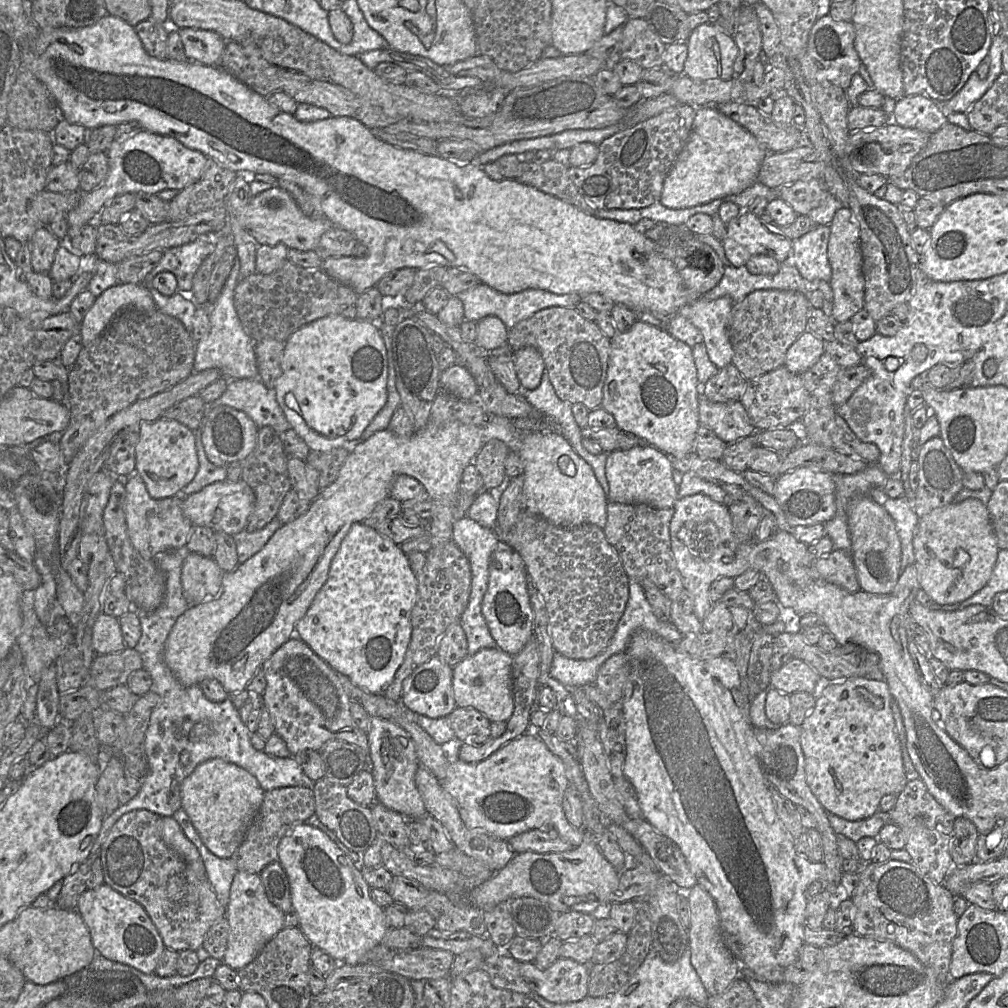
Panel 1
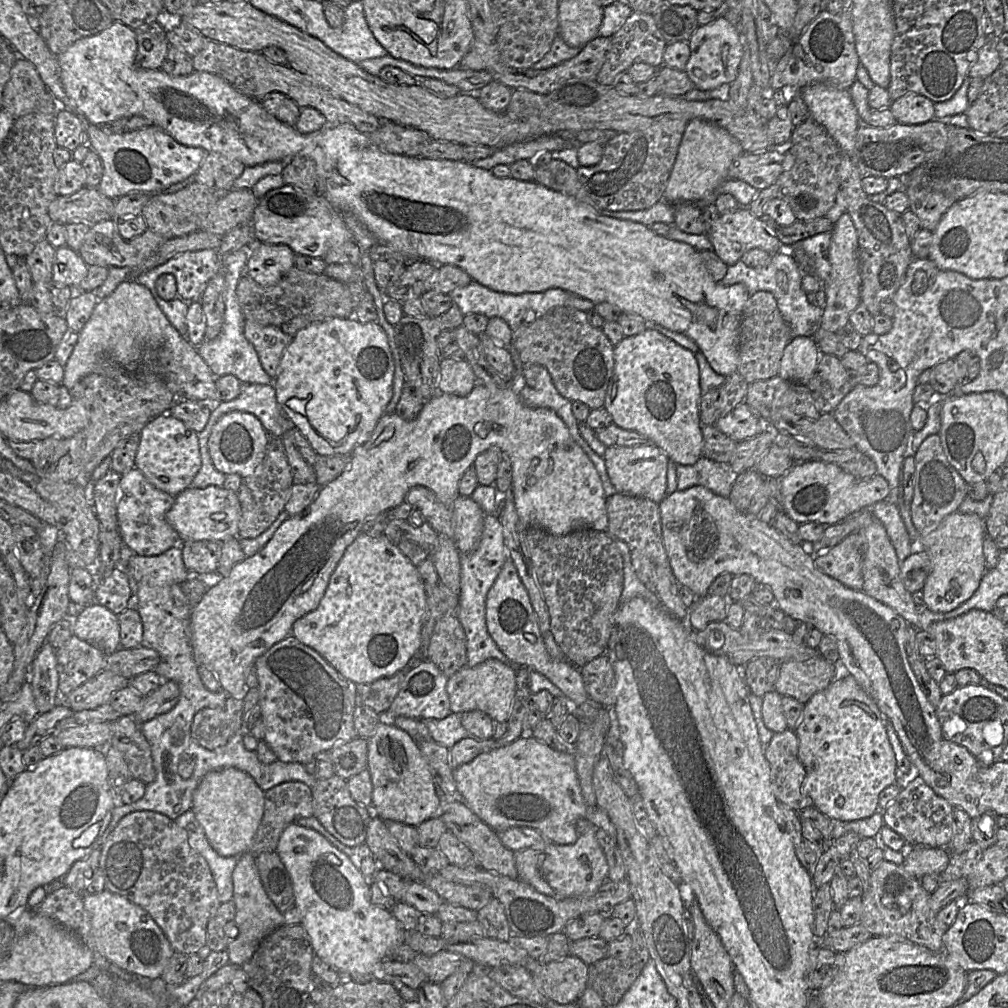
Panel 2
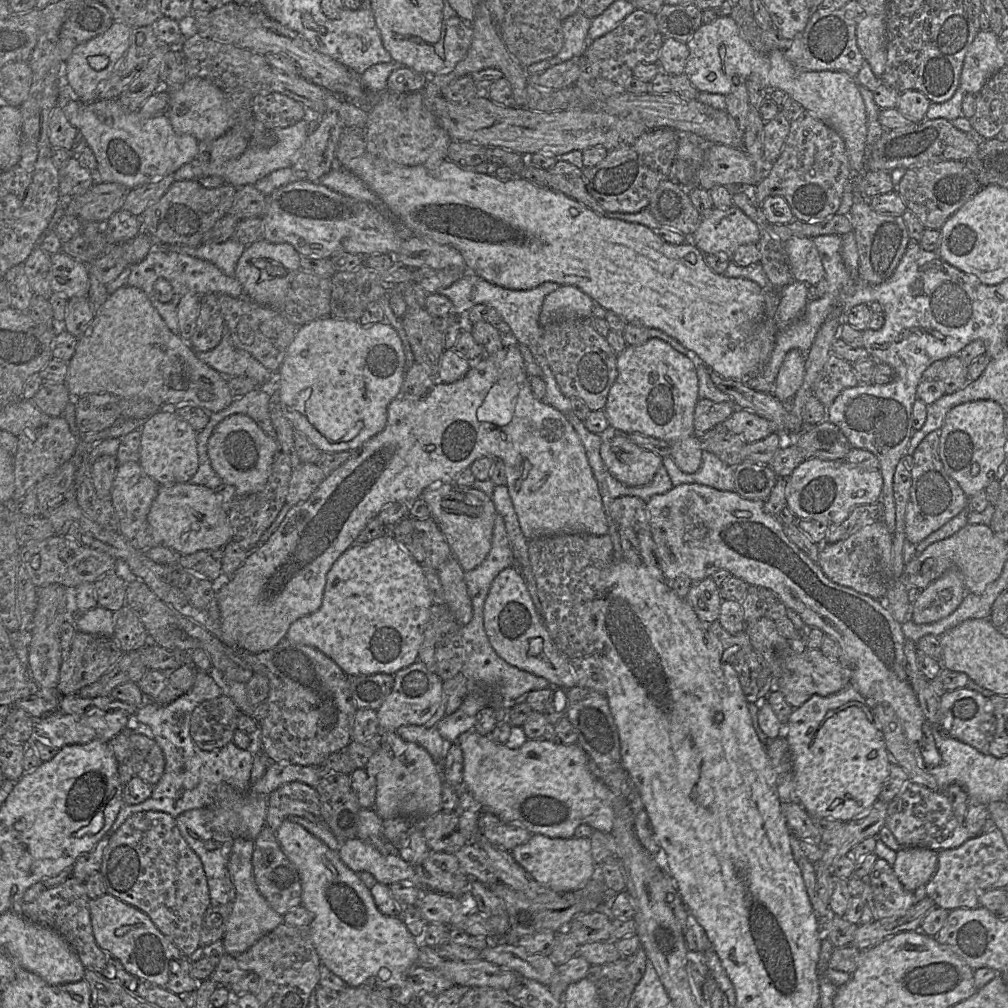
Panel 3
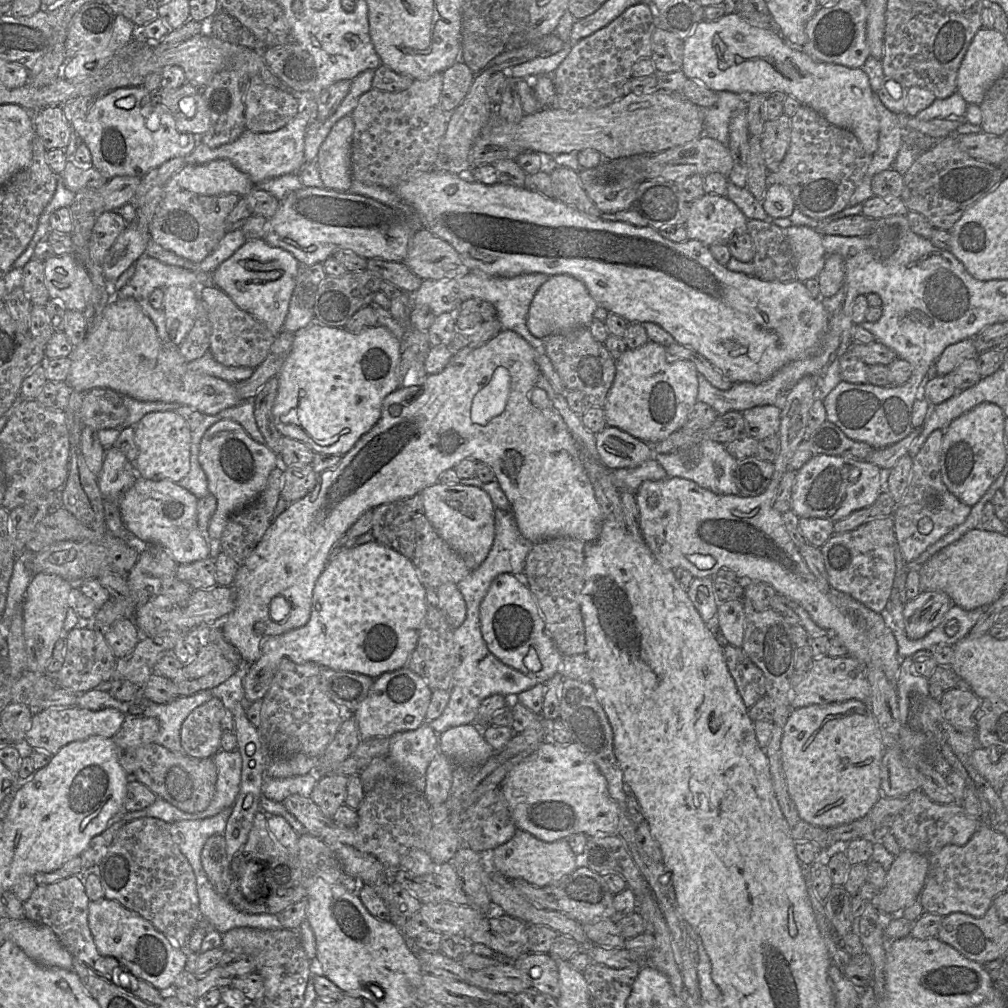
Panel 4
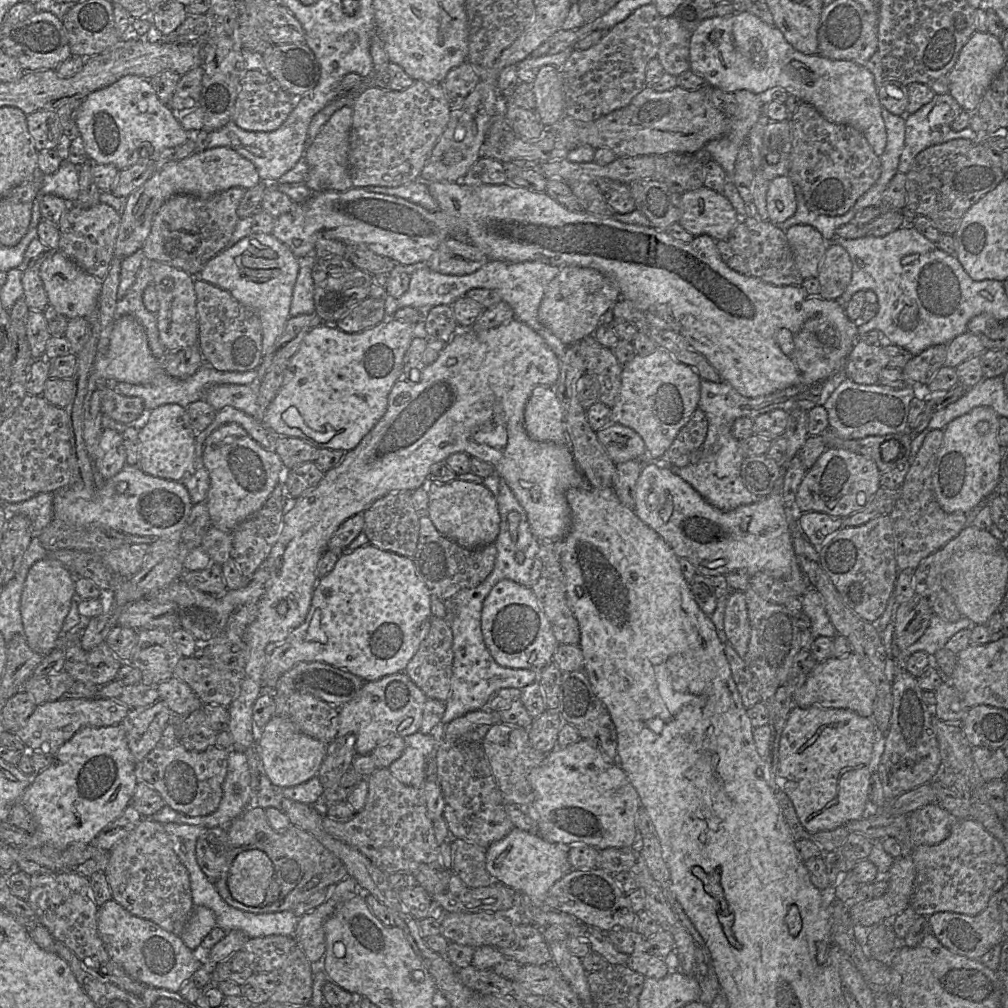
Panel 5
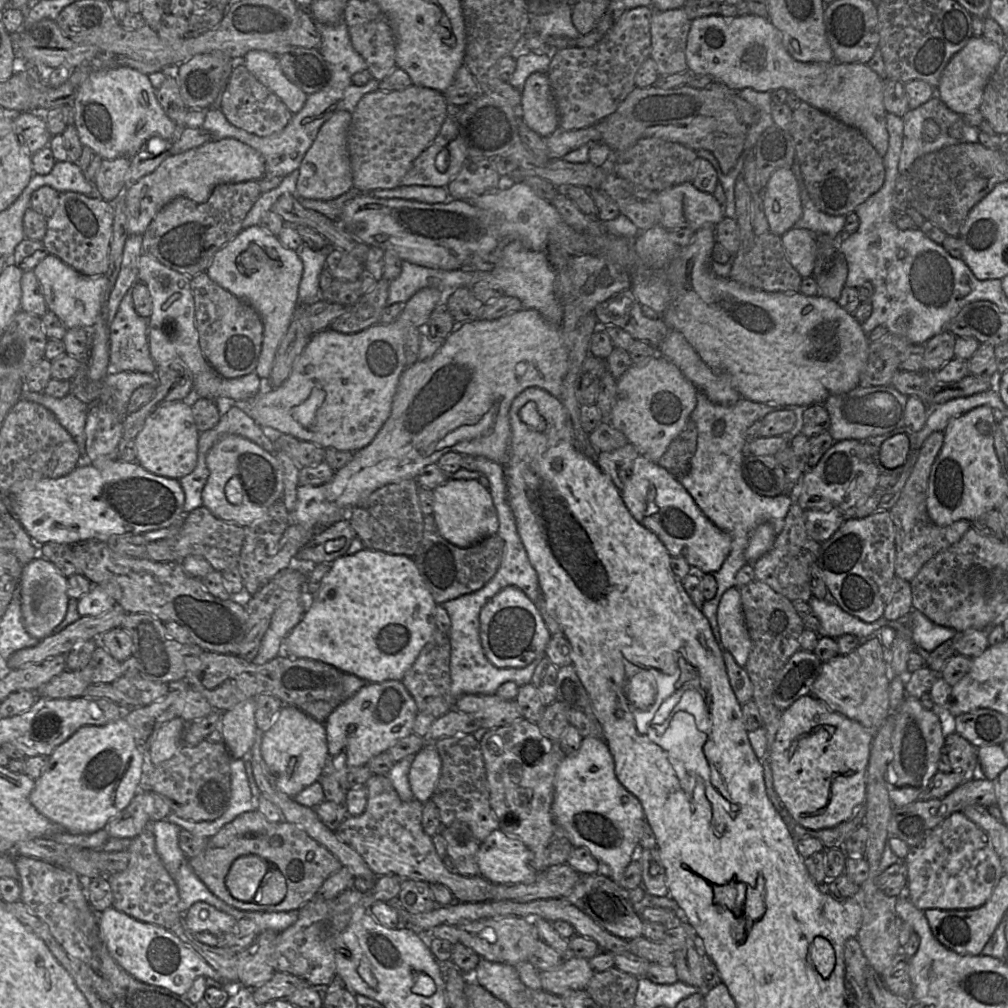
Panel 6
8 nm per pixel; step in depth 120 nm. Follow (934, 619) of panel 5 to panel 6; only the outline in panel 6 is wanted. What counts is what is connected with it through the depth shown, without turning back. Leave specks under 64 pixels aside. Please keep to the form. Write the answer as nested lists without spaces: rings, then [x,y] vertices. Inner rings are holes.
[[[912,609],[903,622],[906,622],[911,629],[914,645],[920,646],[929,653],[940,644],[952,639],[957,633],[952,628],[933,623],[916,609]]]

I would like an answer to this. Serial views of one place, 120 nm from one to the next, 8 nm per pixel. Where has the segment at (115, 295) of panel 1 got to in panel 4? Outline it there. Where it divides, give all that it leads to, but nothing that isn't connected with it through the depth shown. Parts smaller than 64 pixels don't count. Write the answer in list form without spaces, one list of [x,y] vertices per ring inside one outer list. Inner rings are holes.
[[[132,297],[113,298],[104,309],[98,326],[87,333],[69,357],[71,368],[66,382],[81,393],[93,388],[110,388],[140,401],[189,405],[205,415],[216,415],[241,402],[234,384],[191,370],[178,346],[162,342],[155,324]]]

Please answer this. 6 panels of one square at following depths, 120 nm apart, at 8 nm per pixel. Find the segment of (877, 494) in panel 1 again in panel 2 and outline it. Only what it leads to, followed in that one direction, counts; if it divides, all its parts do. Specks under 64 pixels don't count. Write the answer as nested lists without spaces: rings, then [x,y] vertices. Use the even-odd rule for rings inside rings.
[[[879,501],[870,510],[874,518],[878,519],[884,525],[890,541],[895,548],[898,560],[902,564],[913,553],[913,543],[905,527],[897,503]]]

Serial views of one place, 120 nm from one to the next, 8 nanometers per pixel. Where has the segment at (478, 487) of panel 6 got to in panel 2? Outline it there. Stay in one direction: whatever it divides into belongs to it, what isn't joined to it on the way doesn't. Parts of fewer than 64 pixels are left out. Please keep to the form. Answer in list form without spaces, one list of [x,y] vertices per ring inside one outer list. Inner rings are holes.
[[[416,485],[408,490],[405,501],[422,512],[425,521],[431,525],[437,534],[444,534],[451,538],[460,554],[471,552],[478,546],[486,514],[472,497],[459,494],[451,506],[446,506],[437,499],[431,489],[423,485]]]

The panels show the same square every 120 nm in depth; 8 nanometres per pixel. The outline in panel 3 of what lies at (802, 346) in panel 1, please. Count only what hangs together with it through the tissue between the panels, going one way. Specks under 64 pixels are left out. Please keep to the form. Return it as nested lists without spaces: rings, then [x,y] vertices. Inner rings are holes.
[[[792,349],[786,354],[774,386],[774,395],[782,403],[789,403],[801,387],[806,360],[807,355],[799,349]]]

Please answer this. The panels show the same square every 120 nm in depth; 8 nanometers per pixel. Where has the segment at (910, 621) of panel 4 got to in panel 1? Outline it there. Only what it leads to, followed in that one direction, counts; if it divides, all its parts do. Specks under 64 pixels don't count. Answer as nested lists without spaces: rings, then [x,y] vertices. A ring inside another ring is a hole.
[[[976,498],[951,502],[919,518],[913,547],[920,587],[940,605],[960,603],[982,589],[1000,550],[987,505]]]

